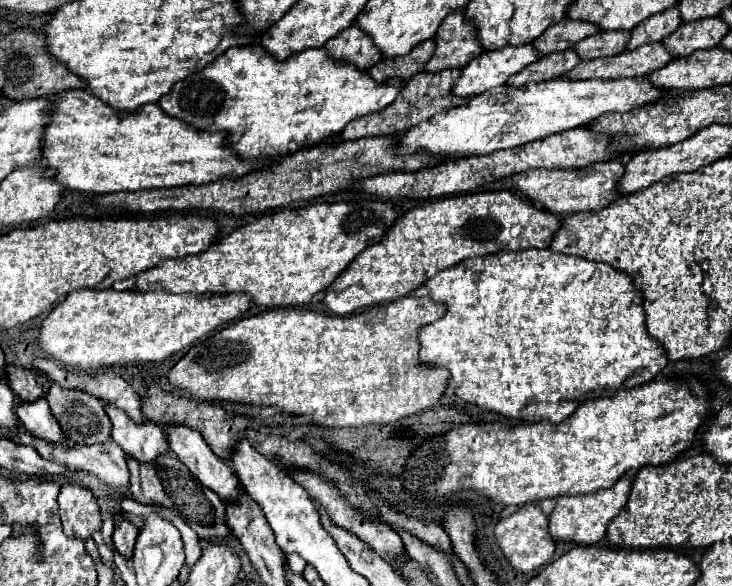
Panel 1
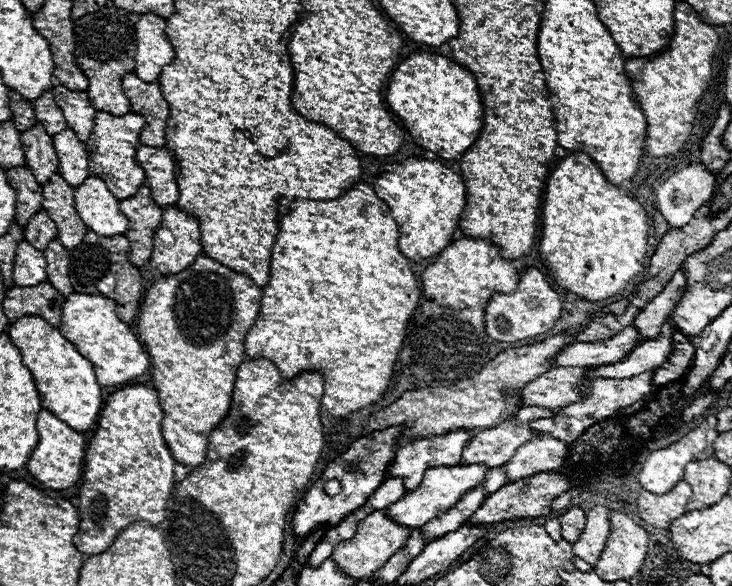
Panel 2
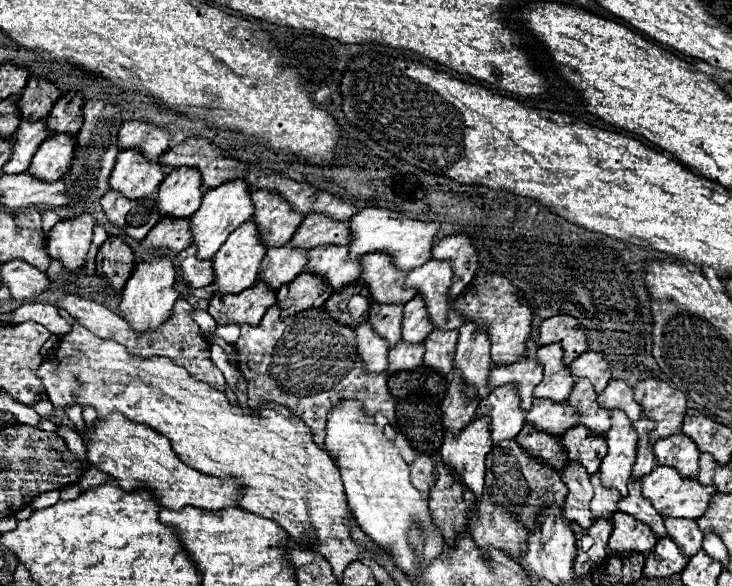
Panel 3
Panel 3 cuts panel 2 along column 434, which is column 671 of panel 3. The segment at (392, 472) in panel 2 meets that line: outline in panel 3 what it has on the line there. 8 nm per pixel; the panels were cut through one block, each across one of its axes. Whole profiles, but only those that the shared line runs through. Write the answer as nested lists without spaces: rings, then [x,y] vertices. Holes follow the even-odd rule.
[[[674,434],[658,440],[654,444],[654,456],[660,466],[672,466],[682,476],[688,476],[688,478],[698,476],[700,450],[684,434]]]

